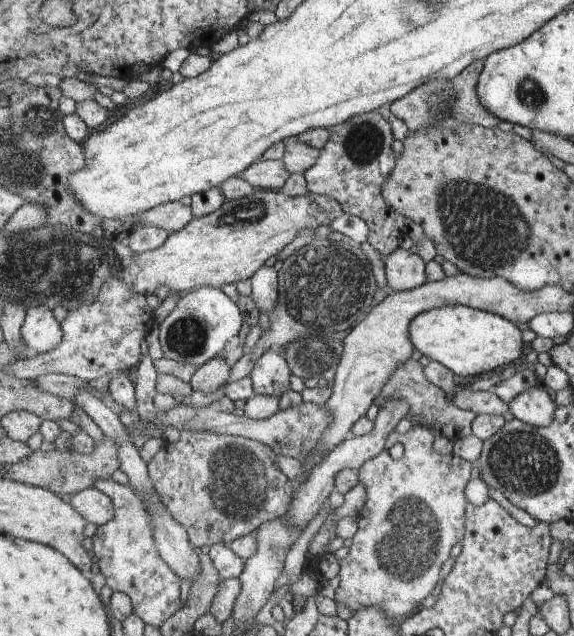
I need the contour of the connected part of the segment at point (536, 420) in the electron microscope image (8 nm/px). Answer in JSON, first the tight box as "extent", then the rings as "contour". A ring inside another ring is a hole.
{"extent":[508,387,555,426],"contour":[[[529,387],[513,397],[508,403],[513,417],[531,426],[547,426],[553,420],[555,403],[544,388]]]}

